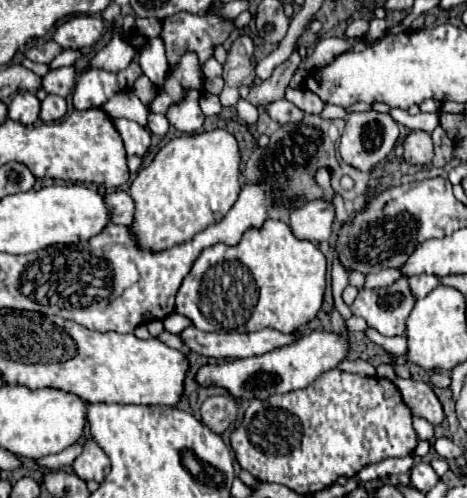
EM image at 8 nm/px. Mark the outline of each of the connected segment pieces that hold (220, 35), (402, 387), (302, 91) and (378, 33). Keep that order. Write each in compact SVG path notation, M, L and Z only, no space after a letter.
M187 11L175 13L167 19L163 19L163 29L161 29L161 39L165 43L165 51L167 51L167 59L169 59L169 73L173 73L173 69L179 65L181 57L189 51L197 53L201 67L205 65L207 59L213 57L213 51L217 45L221 45L233 31L233 23L231 21L223 21L219 19L219 15L215 13L207 13L207 15L193 15Z
M395 379L395 387L401 391L405 405L411 409L415 417L427 419L433 427L441 425L445 415L439 399L435 397L433 389L423 383L423 381L413 381L413 379Z
M287 87L285 99L291 101L293 105L297 105L301 111L305 111L305 113L315 113L315 115L319 115L319 113L323 111L323 105L325 105L315 93L307 91L305 87L299 87L299 89Z
M371 19L369 25L371 27L369 27L367 35L365 35L365 39L369 43L373 43L373 41L377 41L377 39L381 39L385 35L385 19Z

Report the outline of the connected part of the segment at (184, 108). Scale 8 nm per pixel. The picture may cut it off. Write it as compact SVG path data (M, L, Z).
M187 89L181 101L169 105L165 117L175 129L183 133L195 133L197 129L203 127L203 121L205 121L205 115L199 107L199 99L201 99L199 89Z

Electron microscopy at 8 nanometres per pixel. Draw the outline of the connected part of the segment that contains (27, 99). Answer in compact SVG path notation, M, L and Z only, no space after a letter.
M17 93L9 103L9 117L33 125L39 119L39 99L33 93Z

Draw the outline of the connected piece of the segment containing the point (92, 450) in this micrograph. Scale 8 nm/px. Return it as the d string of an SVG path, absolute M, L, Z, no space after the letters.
M93 437L87 439L83 443L81 455L73 461L73 473L83 481L89 481L89 479L101 481L109 471L111 471L111 461L107 461L107 455L103 453L103 449L95 445Z

